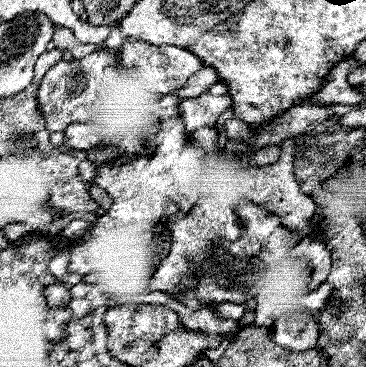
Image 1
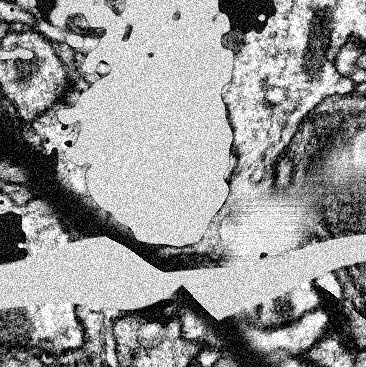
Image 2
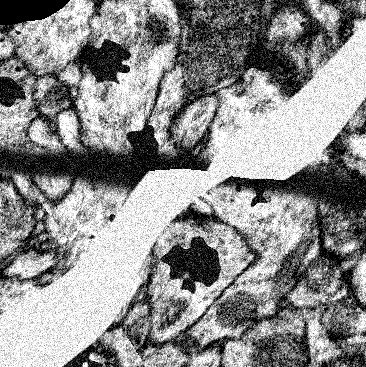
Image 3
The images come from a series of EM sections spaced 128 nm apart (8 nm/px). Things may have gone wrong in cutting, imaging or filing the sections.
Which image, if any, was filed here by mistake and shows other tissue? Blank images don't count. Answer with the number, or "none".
none

